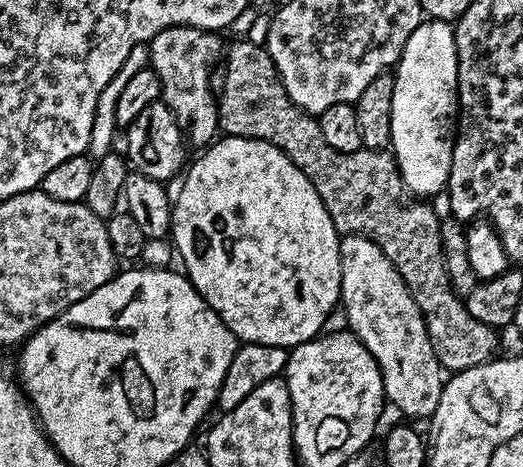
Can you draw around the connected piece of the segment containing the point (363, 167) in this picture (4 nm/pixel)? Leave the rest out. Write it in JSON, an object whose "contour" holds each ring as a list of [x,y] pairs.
{"contour":[[[242,38],[238,40],[234,45],[227,47],[224,52],[224,63],[222,68],[222,92],[217,93],[216,99],[218,101],[218,127],[225,135],[239,136],[240,138],[256,138],[268,142],[272,146],[276,146],[281,150],[284,155],[290,159],[300,170],[304,170],[304,174],[308,178],[308,182],[312,182],[312,186],[316,186],[316,194],[320,194],[320,202],[324,202],[324,206],[328,210],[328,214],[332,218],[332,222],[336,226],[336,230],[342,236],[363,236],[368,238],[372,242],[376,242],[376,246],[380,246],[380,250],[384,250],[384,254],[388,258],[388,262],[392,262],[392,266],[396,266],[396,270],[400,274],[400,278],[404,278],[404,282],[408,286],[408,290],[412,294],[412,298],[416,302],[416,306],[420,310],[420,314],[424,318],[426,323],[426,329],[428,330],[428,338],[432,342],[434,347],[434,353],[436,358],[442,364],[443,369],[447,373],[453,374],[456,372],[463,372],[468,370],[472,366],[480,366],[486,363],[488,360],[495,359],[496,353],[494,352],[498,348],[498,336],[499,334],[493,327],[486,324],[482,324],[477,321],[476,318],[469,313],[466,309],[466,302],[463,297],[454,292],[453,286],[450,284],[448,270],[445,268],[445,258],[442,253],[441,244],[441,224],[442,221],[438,220],[436,214],[433,213],[433,206],[430,202],[427,202],[422,198],[412,198],[411,193],[406,190],[406,183],[402,181],[402,175],[398,169],[398,164],[395,162],[393,155],[389,151],[379,150],[377,148],[359,148],[356,152],[337,152],[332,150],[324,142],[324,138],[320,134],[320,126],[317,119],[311,113],[304,112],[302,109],[296,107],[292,101],[288,98],[288,94],[284,90],[284,86],[280,82],[278,77],[278,71],[276,66],[272,62],[272,58],[268,54],[268,50],[261,44],[254,44],[248,38]]]}

